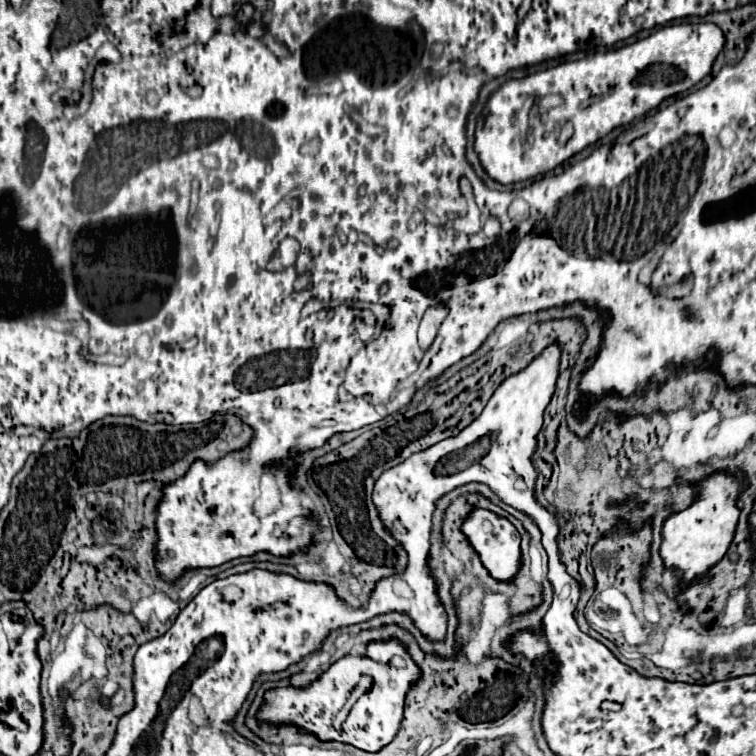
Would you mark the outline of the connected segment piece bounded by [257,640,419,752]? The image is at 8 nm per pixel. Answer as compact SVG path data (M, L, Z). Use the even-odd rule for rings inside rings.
M371 642L363 658L343 656L307 688L287 686L265 692L265 706L259 710L257 718L275 724L293 722L313 732L321 740L339 740L367 752L377 752L397 734L403 718L405 694L411 682L417 678L419 668L399 646L399 642ZM395 656L403 660L403 666L395 668L391 664ZM363 674L371 680L371 686L367 690L363 686Z

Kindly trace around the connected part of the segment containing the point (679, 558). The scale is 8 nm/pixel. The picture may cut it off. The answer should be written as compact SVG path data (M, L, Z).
M713 474L707 480L703 480L701 496L691 508L677 512L665 520L661 556L667 566L681 570L683 580L693 580L705 574L727 552L739 516L735 498L739 496L741 490L743 484L737 478L729 478L725 474Z

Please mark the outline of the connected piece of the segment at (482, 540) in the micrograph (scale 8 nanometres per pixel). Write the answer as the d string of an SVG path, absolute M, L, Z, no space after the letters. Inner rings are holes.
M473 510L473 514L463 522L463 534L470 544L479 552L483 566L491 572L497 580L511 580L521 566L520 535L509 520L495 516L487 510Z

